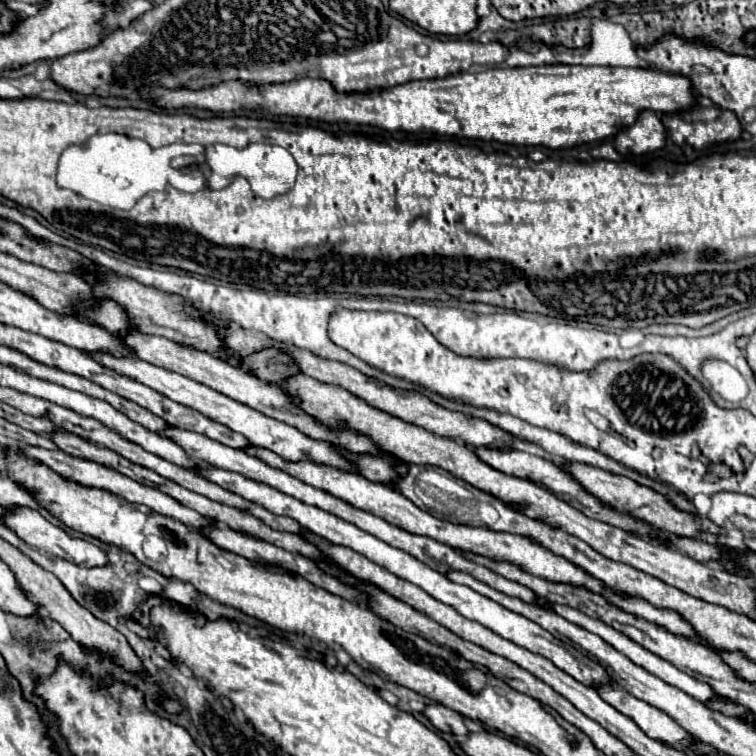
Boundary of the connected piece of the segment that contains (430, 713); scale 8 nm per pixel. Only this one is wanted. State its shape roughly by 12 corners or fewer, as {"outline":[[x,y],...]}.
{"outline":[[427,704],[423,714],[435,728],[465,736],[463,716],[441,706]]}

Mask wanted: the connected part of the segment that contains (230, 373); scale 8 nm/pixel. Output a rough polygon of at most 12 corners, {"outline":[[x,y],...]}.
{"outline":[[131,328],[121,342],[141,360],[201,382],[299,432],[353,452],[365,436],[331,432],[281,388],[219,358]]}

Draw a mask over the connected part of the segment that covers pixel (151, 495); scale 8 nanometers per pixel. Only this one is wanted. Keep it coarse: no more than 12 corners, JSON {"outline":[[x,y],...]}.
{"outline":[[23,446],[21,454],[61,478],[107,490],[199,528],[209,518],[107,466],[61,450]]}

